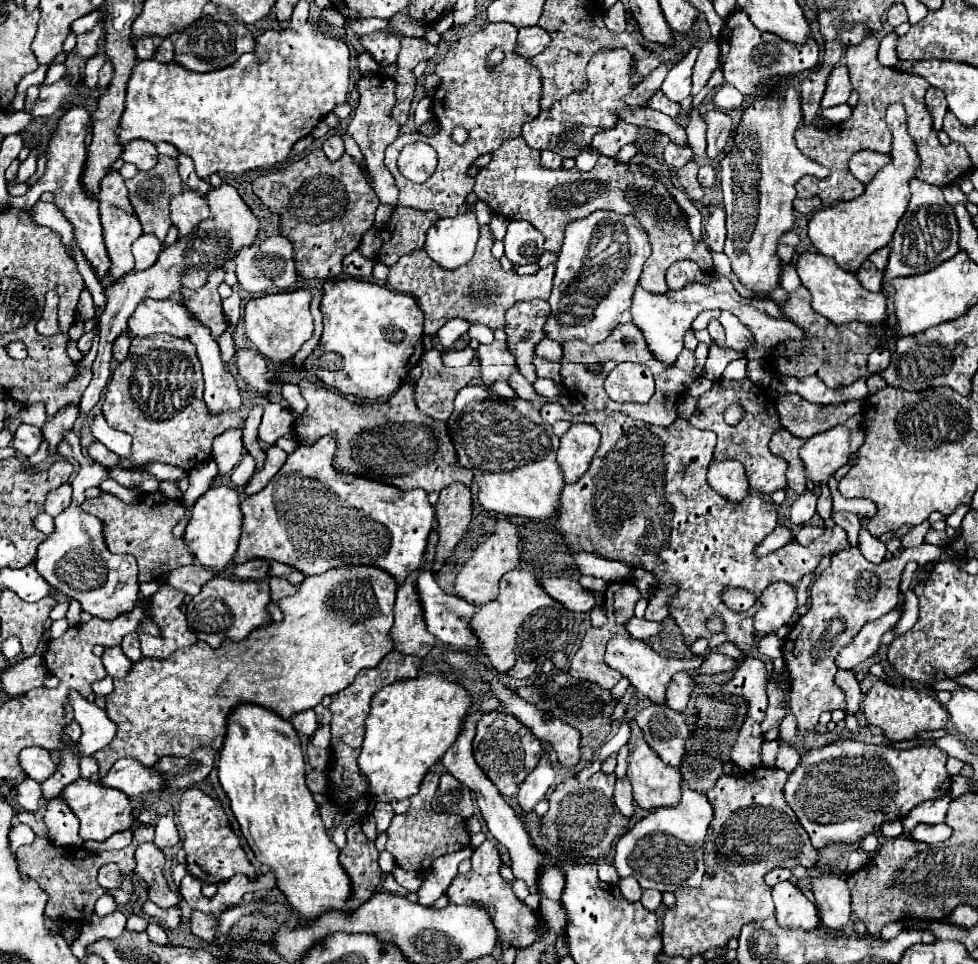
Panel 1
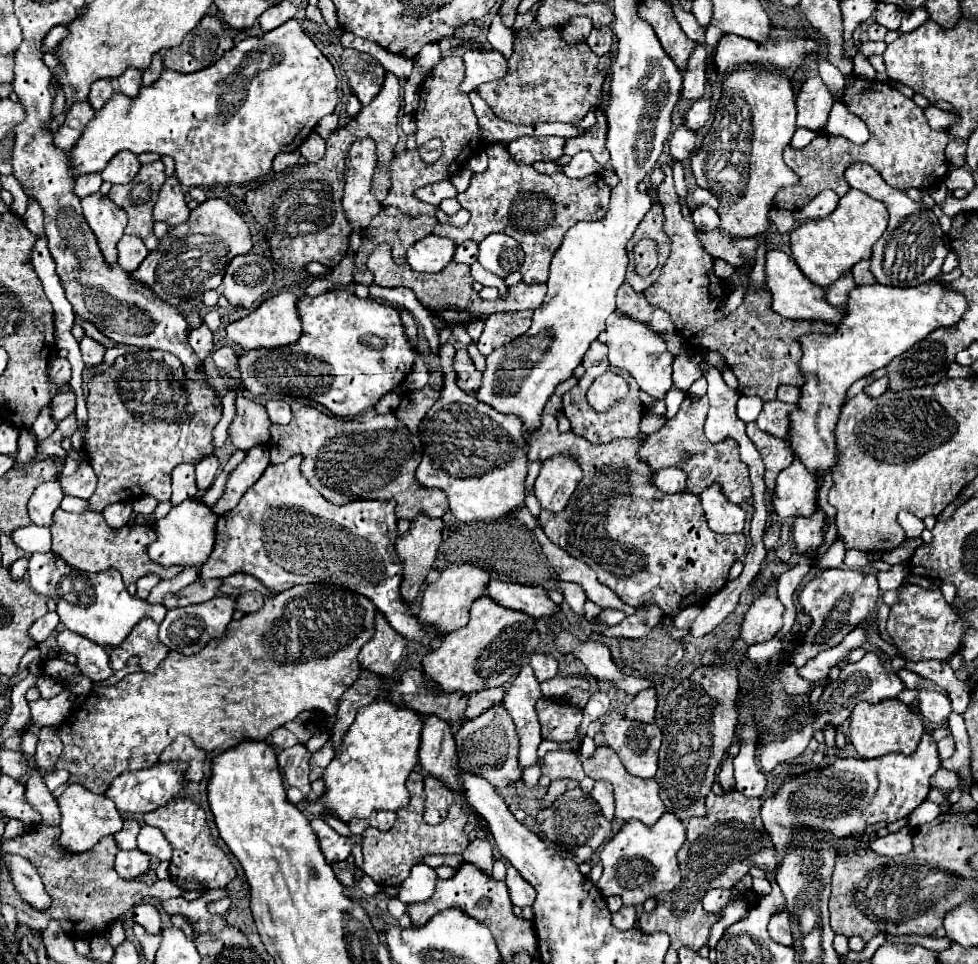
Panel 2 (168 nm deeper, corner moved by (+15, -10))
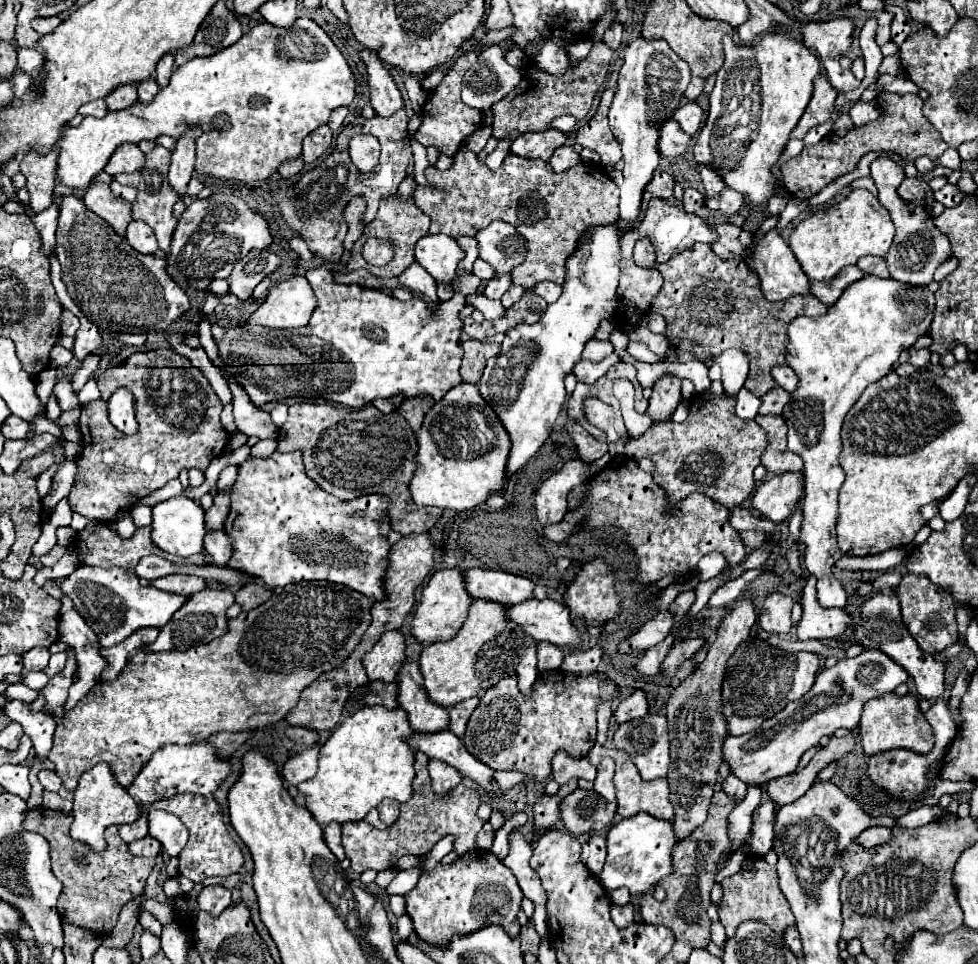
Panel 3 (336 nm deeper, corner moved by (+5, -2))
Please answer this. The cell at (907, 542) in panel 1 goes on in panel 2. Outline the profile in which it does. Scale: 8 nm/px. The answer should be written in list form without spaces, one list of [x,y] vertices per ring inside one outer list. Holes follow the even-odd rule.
[[[900,511],[898,513],[898,523],[902,525],[902,529],[906,531],[906,537],[920,537],[920,533],[924,531],[924,523],[922,519],[914,517],[908,511]]]

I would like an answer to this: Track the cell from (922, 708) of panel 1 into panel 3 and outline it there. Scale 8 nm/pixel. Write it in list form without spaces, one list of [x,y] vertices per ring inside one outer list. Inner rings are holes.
[[[882,695],[878,699],[870,699],[864,705],[862,711],[862,719],[860,719],[860,741],[862,741],[862,749],[866,751],[866,755],[876,755],[882,751],[890,751],[890,749],[910,749],[916,753],[928,753],[934,745],[934,735],[932,735],[932,727],[926,721],[924,713],[918,707],[918,699],[914,695]]]

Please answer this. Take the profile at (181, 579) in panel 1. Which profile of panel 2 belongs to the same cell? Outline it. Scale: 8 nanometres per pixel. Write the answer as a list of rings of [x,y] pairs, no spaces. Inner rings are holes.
[[[294,455],[282,465],[268,465],[240,503],[218,517],[214,551],[202,565],[200,579],[246,573],[258,577],[270,593],[302,583],[340,585],[368,597],[400,635],[428,647],[440,635],[412,617],[400,597],[402,561],[394,553],[396,503],[350,501],[342,507],[332,505],[300,475],[300,463],[302,457]]]

